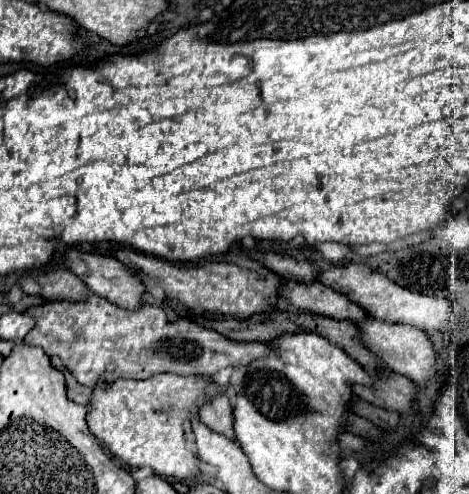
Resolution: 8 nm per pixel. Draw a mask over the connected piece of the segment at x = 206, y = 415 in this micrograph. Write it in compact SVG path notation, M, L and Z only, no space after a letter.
M217 397L211 403L199 409L199 419L215 433L227 435L227 439L235 441L233 435L233 409L227 397Z

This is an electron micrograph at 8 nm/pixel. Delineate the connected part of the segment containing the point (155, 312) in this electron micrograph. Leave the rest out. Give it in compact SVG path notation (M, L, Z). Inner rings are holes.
M91 295L85 303L47 301L25 311L35 319L35 327L25 335L25 343L41 347L49 357L57 355L73 377L87 387L97 387L99 381L111 385L115 379L145 379L151 375L147 363L159 363L159 373L177 375L215 375L225 367L249 365L265 357L271 347L261 341L235 343L213 329L205 329L189 319L169 321L159 307L143 307L141 311L125 311L105 297ZM111 339L113 349L105 349L103 341Z

